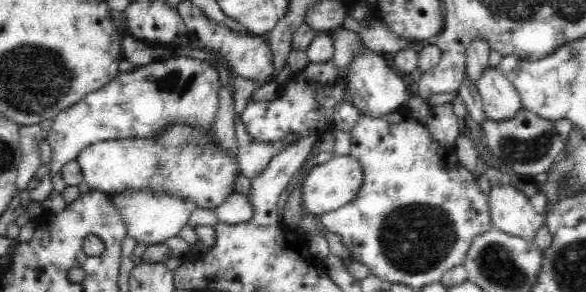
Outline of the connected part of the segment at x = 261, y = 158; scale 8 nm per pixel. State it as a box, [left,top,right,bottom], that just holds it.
[234,117,282,178]

